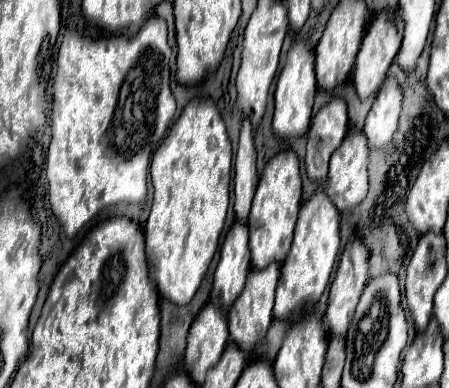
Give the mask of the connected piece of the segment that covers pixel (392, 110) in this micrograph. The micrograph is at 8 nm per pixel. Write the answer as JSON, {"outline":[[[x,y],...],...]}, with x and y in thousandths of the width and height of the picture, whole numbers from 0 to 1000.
{"outline":[[[860,198],[811,322],[811,348],[820,358],[824,384],[846,384],[873,363],[886,327],[891,281],[895,235],[878,198]]]}

